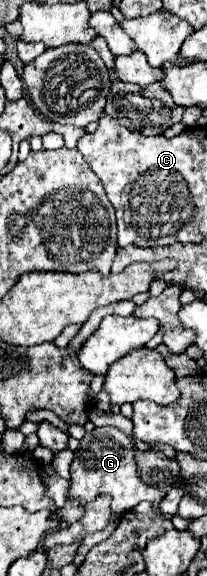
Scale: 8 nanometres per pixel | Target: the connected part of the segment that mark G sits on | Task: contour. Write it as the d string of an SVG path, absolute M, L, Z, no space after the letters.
M104 426L104 428L94 428L92 432L88 432L82 440L80 446L74 452L74 462L70 466L70 490L68 490L68 498L78 498L78 502L84 506L90 500L94 500L100 494L110 494L112 496L112 512L120 514L120 512L128 512L132 510L136 504L140 504L142 500L154 502L154 500L162 500L164 492L148 486L140 474L138 474L138 464L134 460L134 442L120 432L114 426Z

